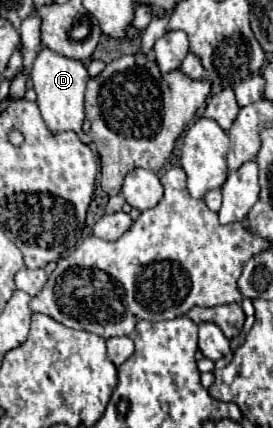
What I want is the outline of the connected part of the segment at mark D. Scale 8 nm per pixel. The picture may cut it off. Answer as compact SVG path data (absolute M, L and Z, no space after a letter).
M44 48L32 64L30 80L32 80L34 92L36 92L36 104L42 112L42 118L44 118L48 130L52 130L52 134L60 134L64 130L72 130L76 134L82 132L84 92L86 92L86 82L88 82L86 66L78 60L58 56L52 50Z

